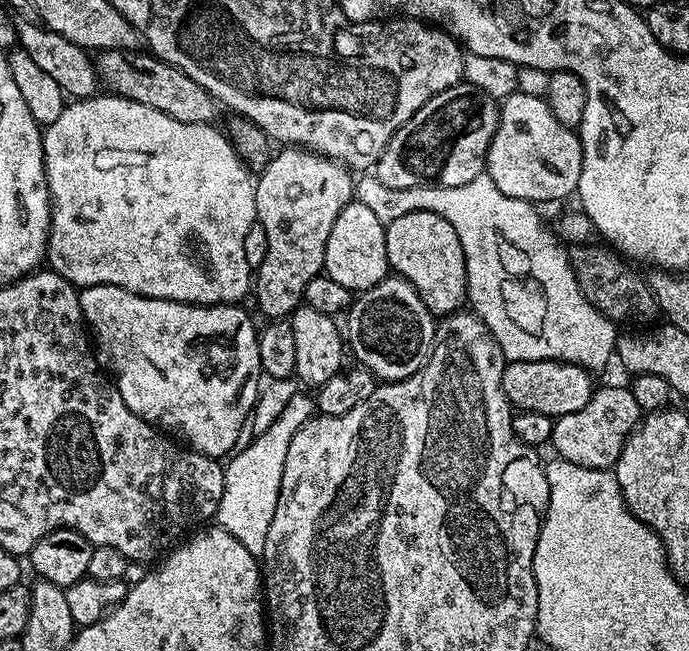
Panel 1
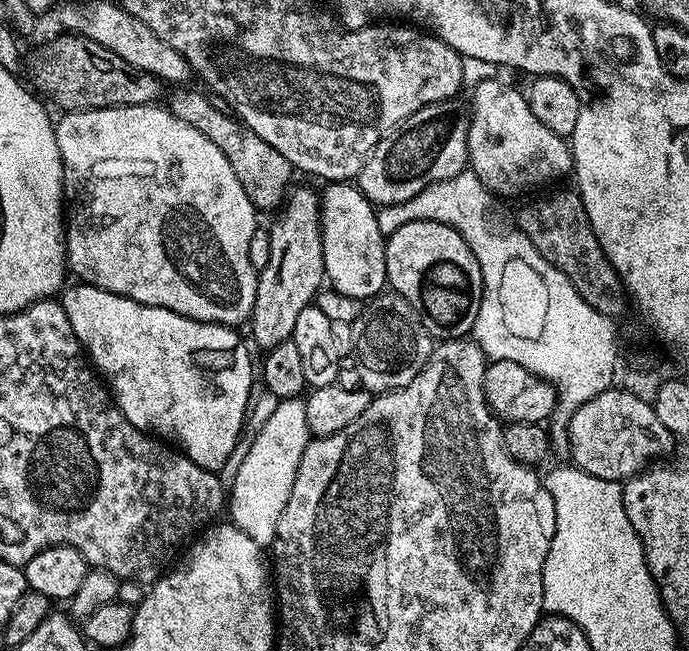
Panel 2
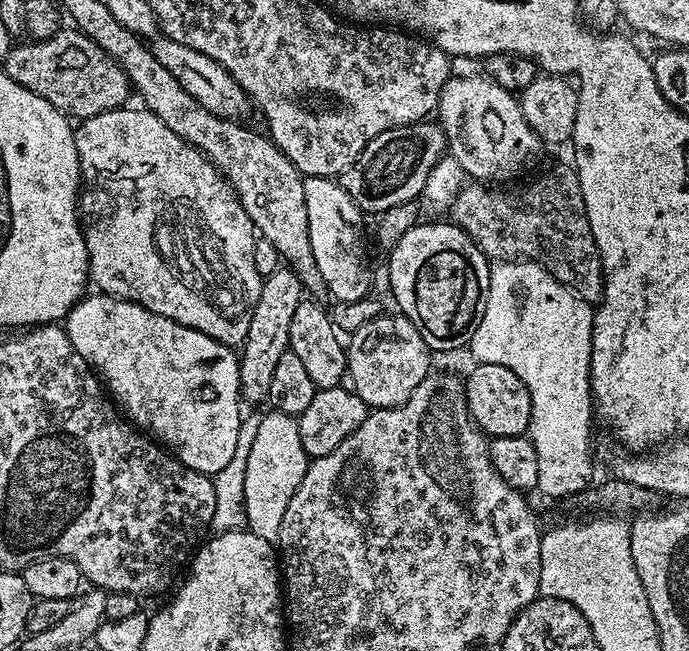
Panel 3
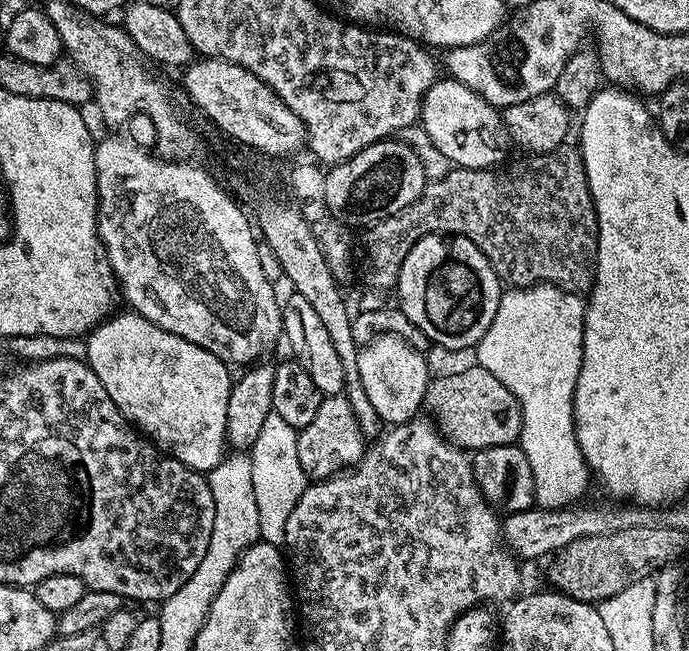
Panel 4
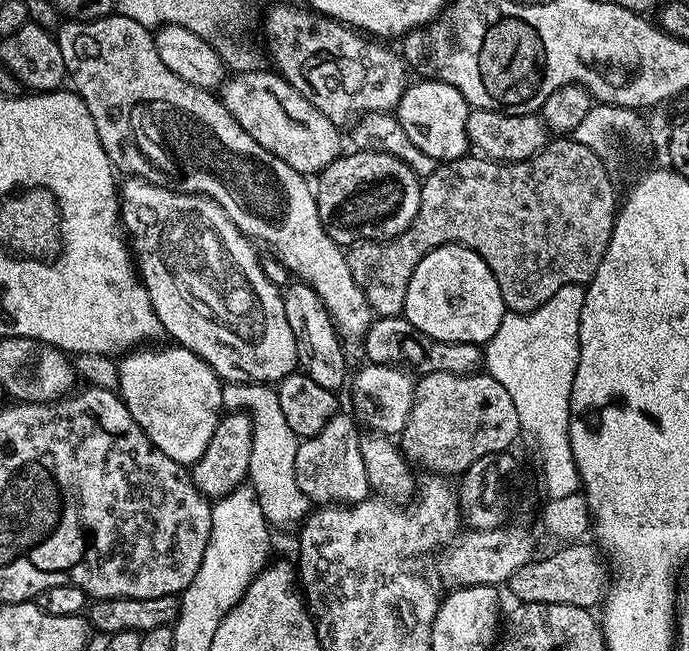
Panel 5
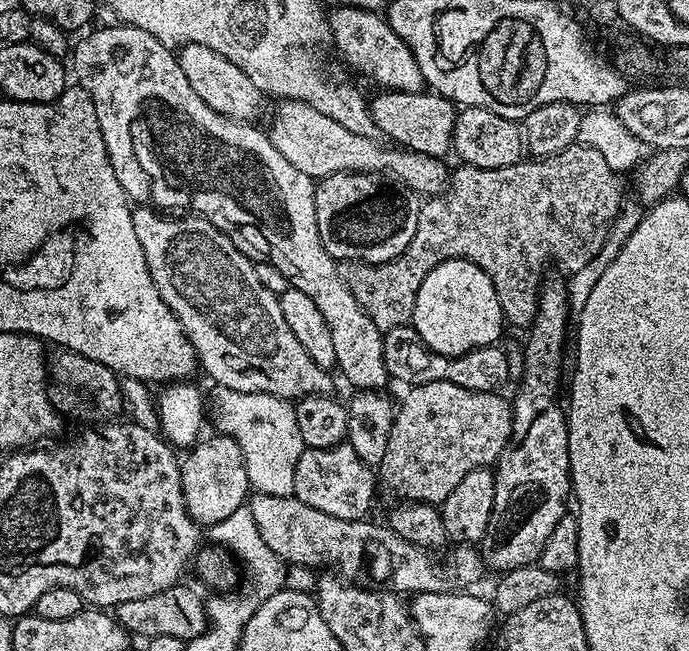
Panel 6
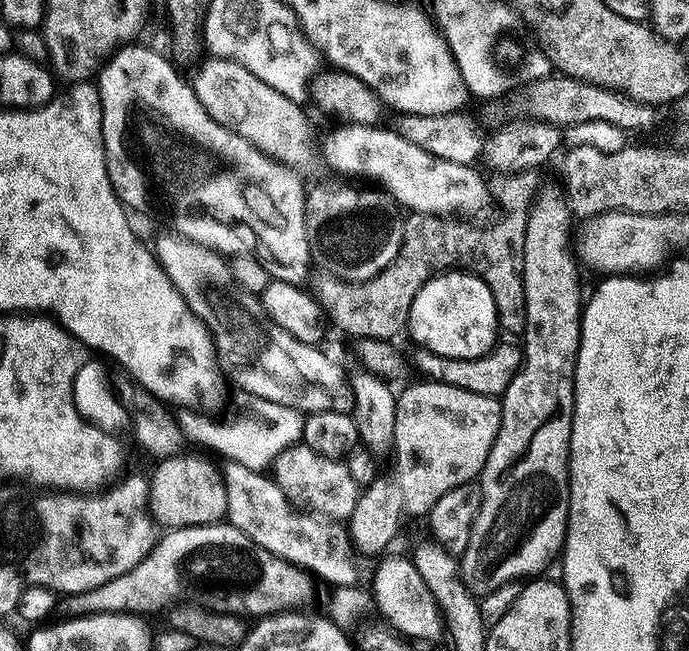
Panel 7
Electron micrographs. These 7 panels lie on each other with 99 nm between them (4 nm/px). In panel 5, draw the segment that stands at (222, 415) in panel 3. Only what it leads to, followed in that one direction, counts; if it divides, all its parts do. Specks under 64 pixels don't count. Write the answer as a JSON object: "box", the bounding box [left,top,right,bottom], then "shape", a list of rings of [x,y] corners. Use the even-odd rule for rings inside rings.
{"box":[118,346,224,466],"shape":[[[141,346],[118,360],[118,395],[126,410],[142,426],[146,438],[174,462],[191,466],[206,454],[224,403],[222,381],[211,366],[188,348]]]}

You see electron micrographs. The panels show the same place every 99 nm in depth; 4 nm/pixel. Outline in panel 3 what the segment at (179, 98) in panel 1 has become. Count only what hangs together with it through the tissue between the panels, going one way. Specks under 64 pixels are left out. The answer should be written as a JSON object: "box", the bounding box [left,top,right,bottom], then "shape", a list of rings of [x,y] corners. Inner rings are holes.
{"box":[2,26,130,121],"shape":[[[64,26],[50,38],[27,43],[13,43],[10,54],[6,54],[6,58],[2,61],[2,70],[10,78],[14,78],[18,86],[26,86],[26,90],[38,94],[38,98],[46,98],[50,106],[54,106],[65,116],[75,118],[77,121],[89,120],[94,118],[94,114],[122,108],[129,103],[130,83],[122,65],[114,58],[110,58],[110,54],[106,54],[102,46],[98,46],[79,28]]]}

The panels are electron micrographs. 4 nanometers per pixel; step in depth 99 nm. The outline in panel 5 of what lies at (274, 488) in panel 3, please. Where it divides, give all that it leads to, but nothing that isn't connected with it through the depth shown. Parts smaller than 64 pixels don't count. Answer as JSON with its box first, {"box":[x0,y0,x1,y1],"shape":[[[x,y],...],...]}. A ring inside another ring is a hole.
{"box":[222,382,310,529],"shape":[[[228,382],[222,387],[222,402],[228,410],[239,410],[252,417],[254,442],[250,450],[248,480],[255,490],[262,514],[273,529],[288,528],[292,523],[303,521],[310,511],[310,501],[298,486],[294,474],[294,458],[298,438],[286,418],[282,415],[282,406],[278,403],[278,394],[270,384],[255,382]]]}

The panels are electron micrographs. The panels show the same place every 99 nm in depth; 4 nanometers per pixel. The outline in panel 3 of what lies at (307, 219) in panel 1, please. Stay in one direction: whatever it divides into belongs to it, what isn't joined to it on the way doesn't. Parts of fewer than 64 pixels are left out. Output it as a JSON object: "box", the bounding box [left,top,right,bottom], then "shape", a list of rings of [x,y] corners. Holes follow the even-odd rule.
{"box":[239,266,301,406],"shape":[[[281,266],[274,274],[263,277],[258,294],[258,306],[254,308],[250,330],[239,353],[240,394],[245,405],[260,406],[256,404],[263,405],[267,401],[276,363],[282,358],[282,354],[290,350],[290,318],[294,318],[294,310],[298,310],[301,299],[301,284],[289,267]]]}

